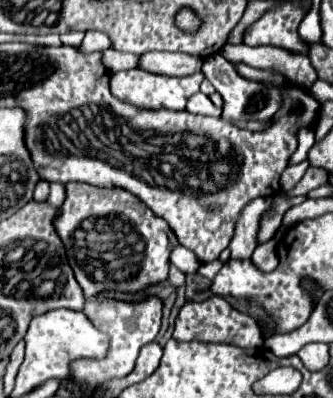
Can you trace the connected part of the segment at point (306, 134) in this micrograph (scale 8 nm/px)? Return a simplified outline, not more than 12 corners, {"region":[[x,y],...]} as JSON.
{"region":[[312,128],[298,131],[297,152],[291,156],[291,164],[305,160],[315,144]]}

